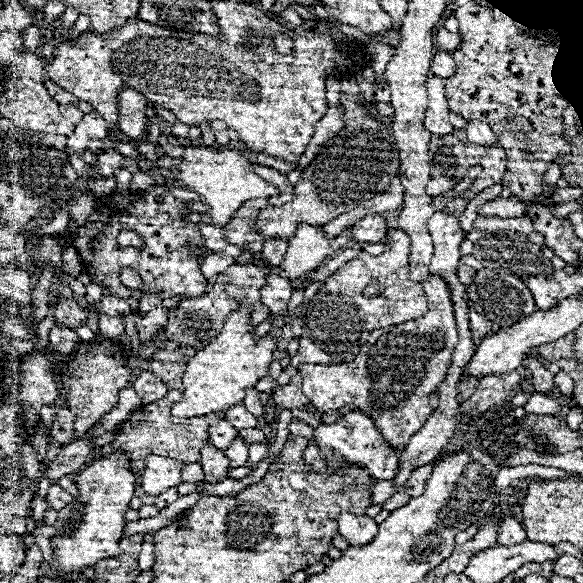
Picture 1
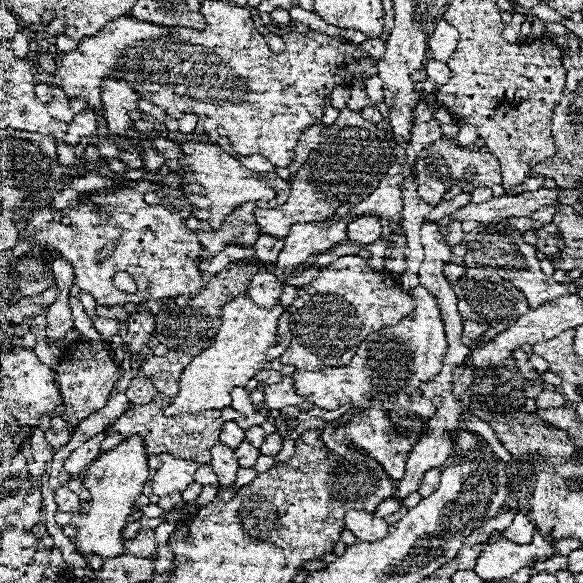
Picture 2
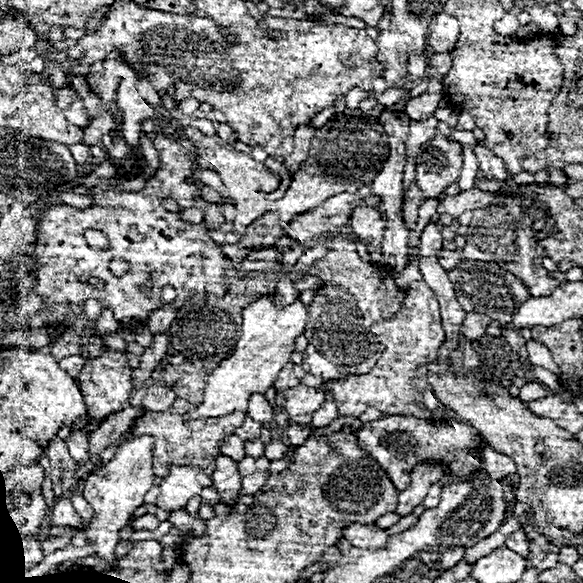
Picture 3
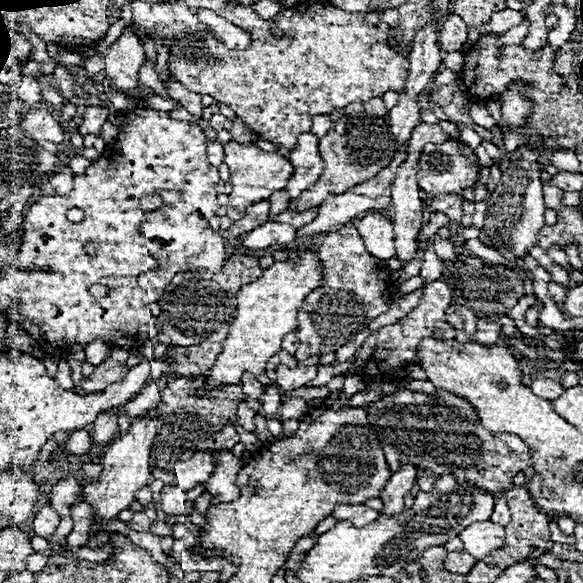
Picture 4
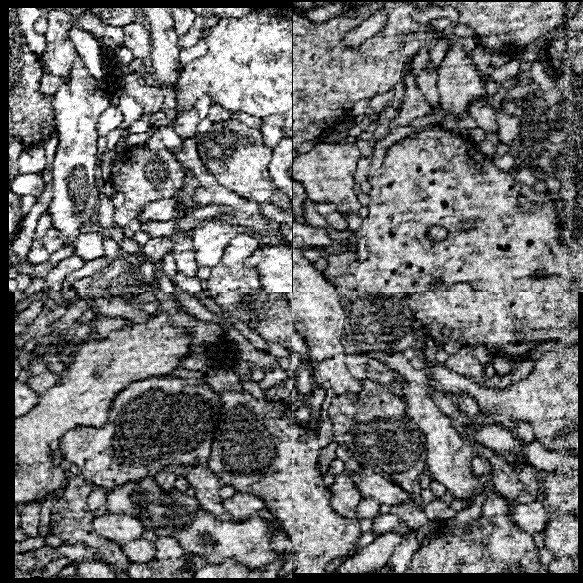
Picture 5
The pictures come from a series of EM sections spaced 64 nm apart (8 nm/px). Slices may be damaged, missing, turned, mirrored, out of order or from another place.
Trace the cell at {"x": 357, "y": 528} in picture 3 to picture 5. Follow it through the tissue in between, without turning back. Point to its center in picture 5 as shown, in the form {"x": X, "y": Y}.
{"x": 242, "y": 506}

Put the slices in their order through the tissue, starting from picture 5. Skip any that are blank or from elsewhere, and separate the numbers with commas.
5, 4, 3, 2, 1

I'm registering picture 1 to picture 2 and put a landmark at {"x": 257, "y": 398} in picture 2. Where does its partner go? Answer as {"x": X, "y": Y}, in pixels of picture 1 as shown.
{"x": 266, "y": 396}

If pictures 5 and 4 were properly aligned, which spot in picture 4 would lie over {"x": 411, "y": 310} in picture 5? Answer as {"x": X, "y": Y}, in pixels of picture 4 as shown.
{"x": 163, "y": 296}

